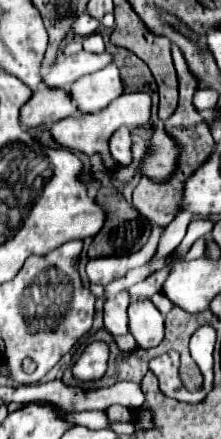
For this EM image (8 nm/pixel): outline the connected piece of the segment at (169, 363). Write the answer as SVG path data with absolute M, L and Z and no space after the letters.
M165 352L149 362L149 370L159 380L159 390L173 400L189 402L189 390L181 384L179 378L179 352Z

